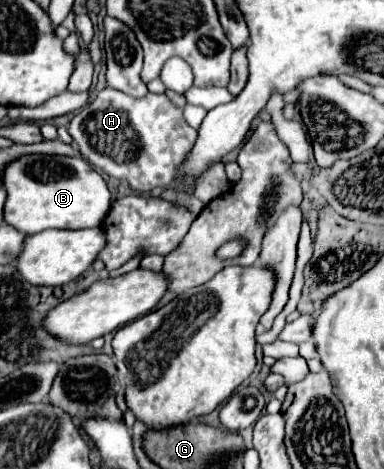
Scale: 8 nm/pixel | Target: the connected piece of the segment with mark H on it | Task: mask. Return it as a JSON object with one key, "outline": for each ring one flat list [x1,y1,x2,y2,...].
{"outline":[[106,87,94,101,80,109,68,127,80,153,96,169,110,177,126,179,138,193,150,193,156,187,168,187,176,177,176,167,196,141,192,129,166,93,150,93,146,97,128,97,126,93]]}

